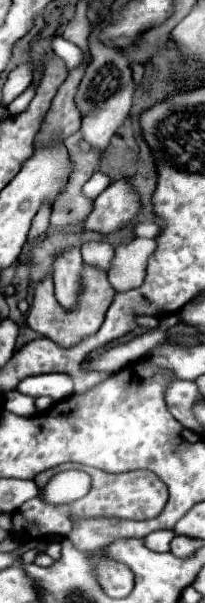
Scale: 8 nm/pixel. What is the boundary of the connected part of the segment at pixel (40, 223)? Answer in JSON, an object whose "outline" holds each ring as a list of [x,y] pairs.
{"outline":[[[41,205],[39,213],[33,219],[33,225],[31,225],[31,231],[29,231],[29,241],[35,241],[37,237],[41,237],[49,229],[49,215],[51,215],[51,207]]]}

